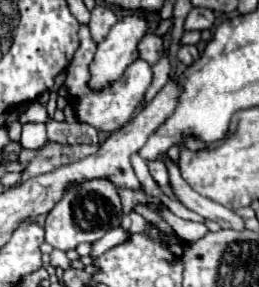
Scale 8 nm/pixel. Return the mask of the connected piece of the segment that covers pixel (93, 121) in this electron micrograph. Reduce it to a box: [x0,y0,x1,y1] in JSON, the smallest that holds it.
[66,25,152,133]

